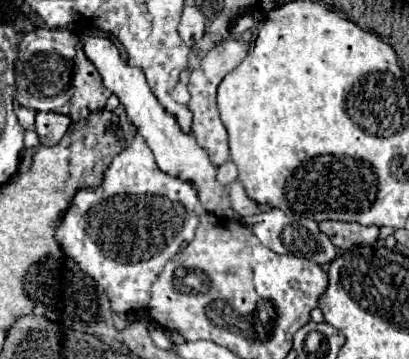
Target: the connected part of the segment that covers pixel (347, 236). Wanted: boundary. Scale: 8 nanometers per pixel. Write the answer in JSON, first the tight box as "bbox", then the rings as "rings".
{"bbox":[318,221,378,249],"rings":[[[322,221],[318,223],[320,231],[324,231],[338,249],[350,249],[354,245],[374,245],[378,241],[378,227],[364,227],[360,223],[344,223],[344,221]]]}

